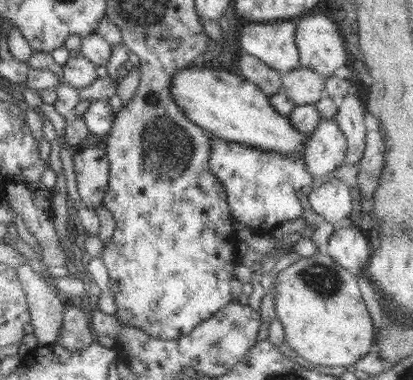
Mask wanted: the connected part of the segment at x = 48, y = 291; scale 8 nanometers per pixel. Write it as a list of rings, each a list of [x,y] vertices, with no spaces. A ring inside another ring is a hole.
[[[25,257],[23,264],[17,266],[16,274],[20,286],[27,296],[30,323],[33,325],[33,334],[37,338],[37,347],[48,346],[55,343],[63,325],[63,313],[66,304],[54,291],[50,283],[45,282],[35,273],[33,267]]]

